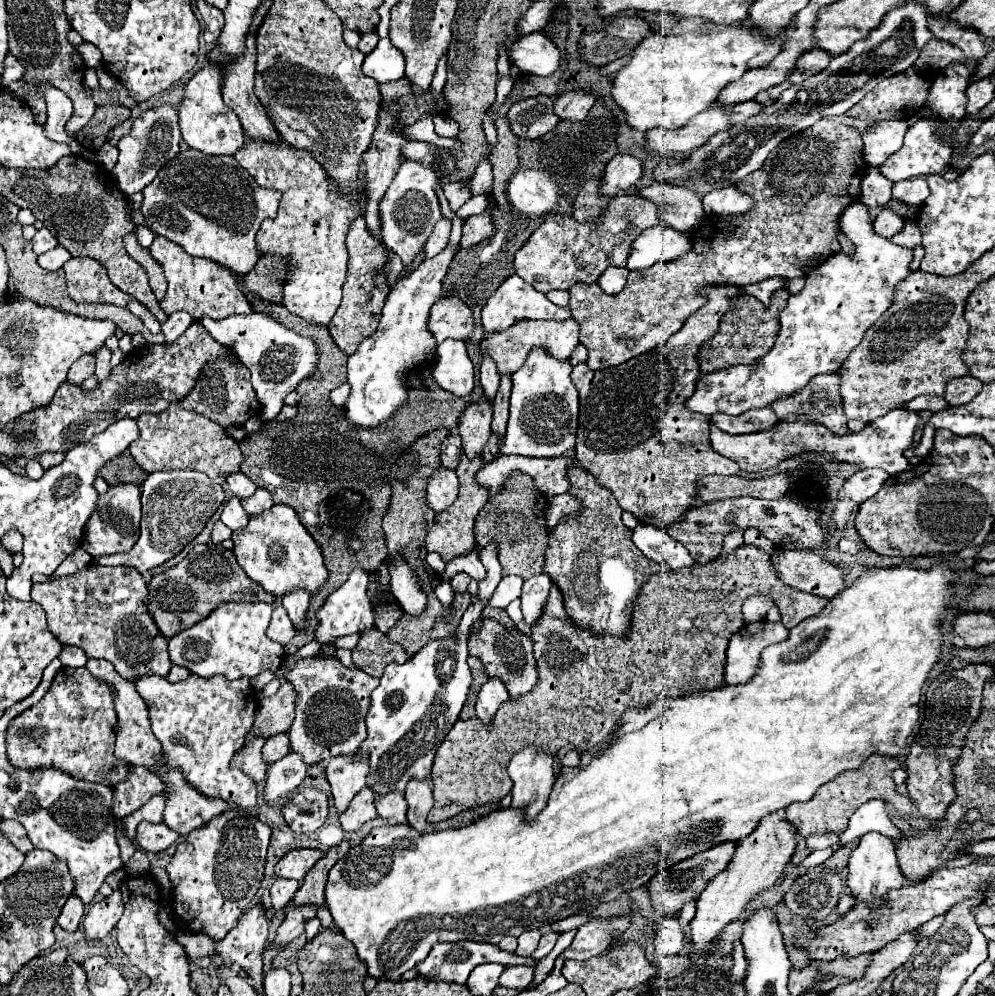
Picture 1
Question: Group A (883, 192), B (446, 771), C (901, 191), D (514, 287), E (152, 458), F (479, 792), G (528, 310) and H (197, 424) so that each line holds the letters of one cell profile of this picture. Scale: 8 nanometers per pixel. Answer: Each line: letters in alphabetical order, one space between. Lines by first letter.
A
B F
C
D G
E H

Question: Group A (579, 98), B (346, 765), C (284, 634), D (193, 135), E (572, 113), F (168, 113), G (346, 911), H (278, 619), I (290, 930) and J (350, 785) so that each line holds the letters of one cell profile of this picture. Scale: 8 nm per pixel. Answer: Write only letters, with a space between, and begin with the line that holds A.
A E
B J
C H
D
F
G
I

